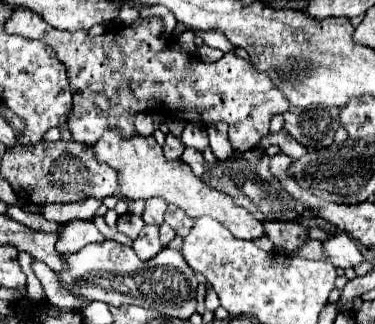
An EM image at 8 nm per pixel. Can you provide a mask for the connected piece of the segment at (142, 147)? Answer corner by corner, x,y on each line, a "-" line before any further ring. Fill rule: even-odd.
106,131
102,139
94,143
92,147
98,161
108,163
110,167
118,171
122,197
142,199
142,201
150,197
162,197
168,203
184,209
186,215
192,219
208,215
220,221
236,239
254,241
254,239
264,237
264,225
258,219
254,219
246,209
236,207
228,195
204,185
184,161
168,161
162,153
162,147
152,137
142,137
134,133
130,139
122,139
118,131

